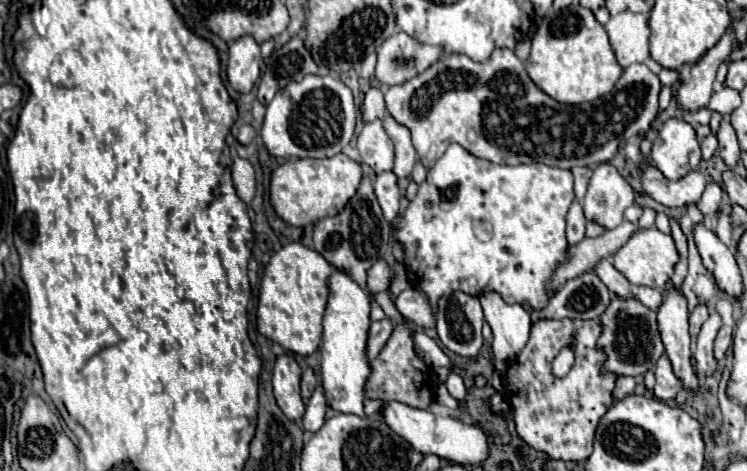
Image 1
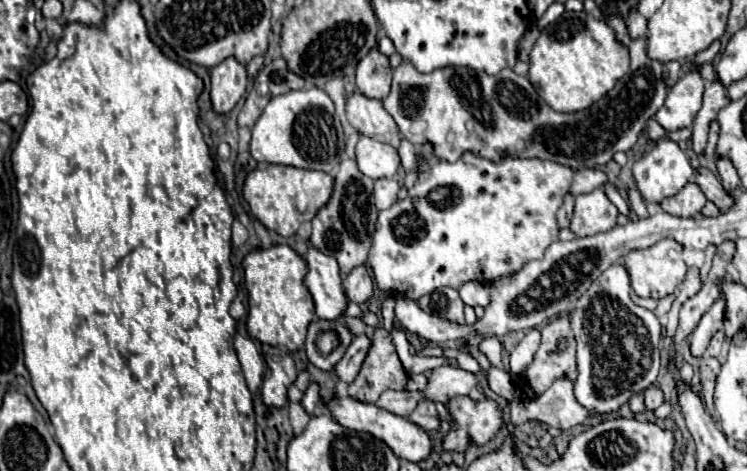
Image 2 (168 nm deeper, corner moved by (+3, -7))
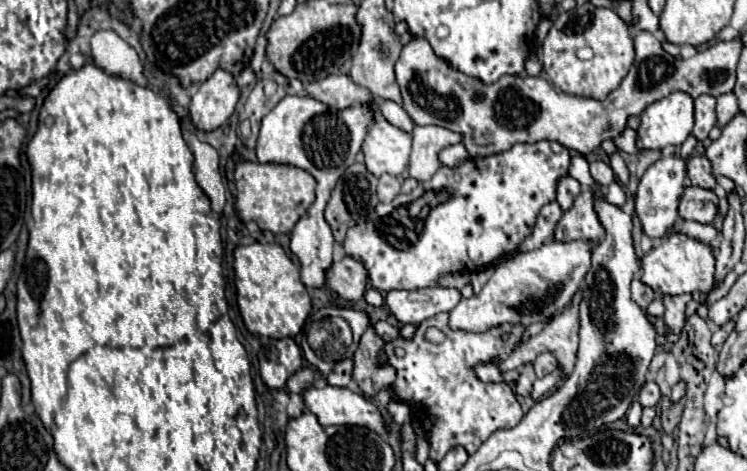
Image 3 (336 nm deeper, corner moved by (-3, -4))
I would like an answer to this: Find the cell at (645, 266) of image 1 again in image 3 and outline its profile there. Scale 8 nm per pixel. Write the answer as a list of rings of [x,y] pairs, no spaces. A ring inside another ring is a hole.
[[[673,234],[657,244],[649,254],[641,258],[641,280],[651,286],[657,294],[677,296],[677,294],[693,294],[693,292],[709,292],[713,288],[715,260],[711,256],[711,248],[699,240],[693,240],[685,234]]]

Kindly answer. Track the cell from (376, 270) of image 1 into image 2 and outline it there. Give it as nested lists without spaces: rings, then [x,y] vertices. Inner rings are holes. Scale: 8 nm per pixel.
[[[353,267],[349,275],[341,275],[341,285],[345,291],[345,297],[353,303],[365,303],[373,295],[373,281],[367,271],[367,267]]]

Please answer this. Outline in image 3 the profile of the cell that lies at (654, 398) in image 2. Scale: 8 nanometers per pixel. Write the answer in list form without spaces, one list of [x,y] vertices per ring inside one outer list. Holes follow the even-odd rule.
[[[649,380],[639,392],[639,402],[641,402],[641,406],[647,408],[647,406],[657,406],[659,400],[661,400],[661,390],[653,380]]]

